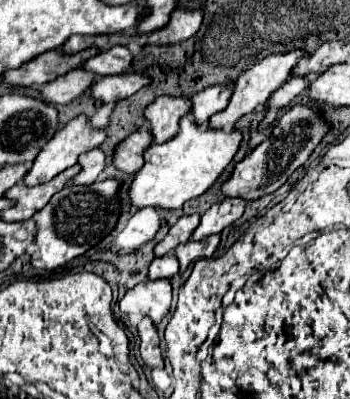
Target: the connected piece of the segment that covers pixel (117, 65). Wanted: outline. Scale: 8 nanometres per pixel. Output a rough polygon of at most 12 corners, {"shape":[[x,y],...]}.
{"shape":[[114,46],[84,62],[96,76],[112,76],[130,66],[126,46]]}

